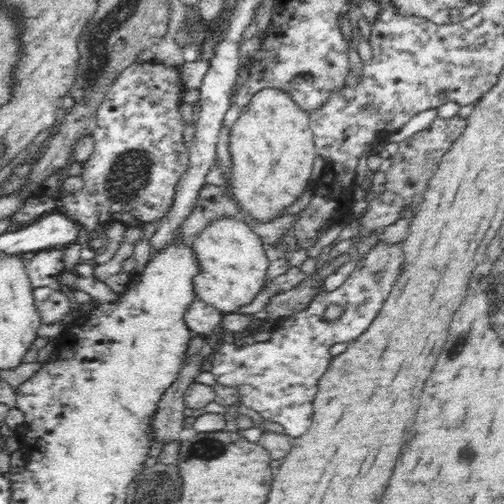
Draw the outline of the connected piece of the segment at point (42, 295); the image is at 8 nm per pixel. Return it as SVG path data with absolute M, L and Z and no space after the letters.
M40 287L33 290L35 305L43 324L54 324L62 321L70 311L68 291L57 287Z

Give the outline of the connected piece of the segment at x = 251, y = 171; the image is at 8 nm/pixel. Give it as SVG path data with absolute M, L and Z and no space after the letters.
M268 87L252 96L248 109L242 109L239 118L230 127L230 181L233 193L241 208L255 221L267 223L282 217L288 207L292 206L306 190L308 181L312 178L312 166L317 155L309 122L309 113L302 110L287 92Z

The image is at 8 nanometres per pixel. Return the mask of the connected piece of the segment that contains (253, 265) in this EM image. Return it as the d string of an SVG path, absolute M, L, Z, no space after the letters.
M241 219L214 220L192 240L190 246L194 246L194 252L198 254L198 262L202 266L200 276L194 280L194 290L206 304L223 313L236 313L236 310L250 304L256 294L263 290L266 270L270 264L266 256L267 246Z

